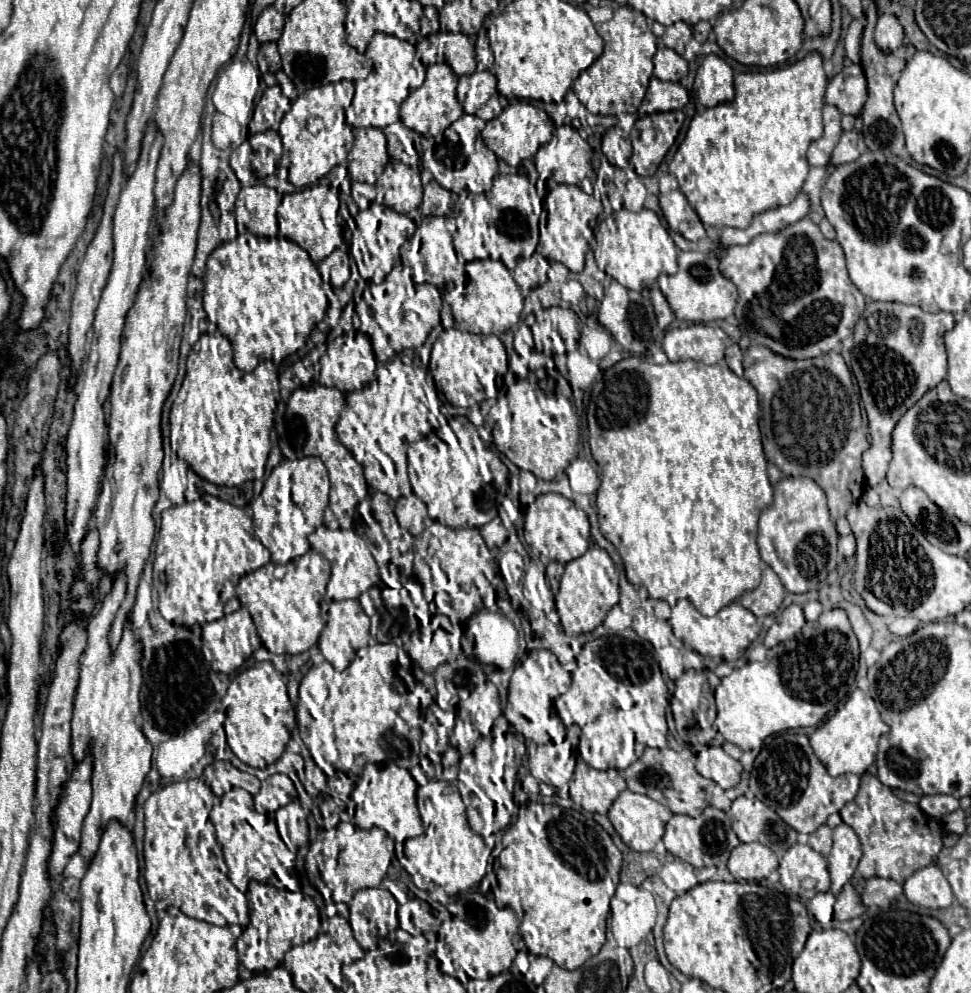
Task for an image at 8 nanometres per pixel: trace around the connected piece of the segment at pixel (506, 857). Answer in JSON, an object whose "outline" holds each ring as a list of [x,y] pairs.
{"outline":[[[530,802],[522,810],[522,814],[517,816],[516,822],[503,834],[504,849],[498,857],[500,868],[496,871],[500,888],[492,891],[498,907],[510,906],[519,917],[520,935],[528,952],[547,956],[566,970],[580,968],[590,956],[594,956],[602,948],[606,940],[606,918],[610,912],[610,900],[614,896],[622,866],[622,854],[614,846],[606,830],[592,820],[590,838],[588,826],[578,818],[584,816],[576,810]]]}

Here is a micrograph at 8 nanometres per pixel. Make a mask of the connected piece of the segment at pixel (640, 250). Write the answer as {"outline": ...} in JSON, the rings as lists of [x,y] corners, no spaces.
{"outline":[[[623,194],[623,207],[620,212],[613,214],[615,228],[607,228],[606,220],[598,225],[595,230],[595,236],[598,242],[598,248],[596,248],[596,262],[600,268],[604,268],[604,272],[608,276],[612,276],[614,280],[618,280],[622,286],[630,288],[630,290],[636,290],[636,292],[642,292],[642,288],[650,288],[660,274],[674,274],[678,270],[676,266],[676,258],[678,258],[678,248],[676,244],[672,242],[668,230],[662,226],[660,218],[656,212],[648,210],[648,208],[642,208],[640,212],[630,212],[624,208],[624,194]]]}

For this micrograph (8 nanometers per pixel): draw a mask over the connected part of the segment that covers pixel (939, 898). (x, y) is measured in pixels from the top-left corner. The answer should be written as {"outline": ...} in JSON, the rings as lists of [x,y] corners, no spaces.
{"outline":[[[936,864],[914,872],[914,876],[910,876],[902,888],[904,896],[916,906],[940,910],[948,908],[954,902],[952,888]]]}

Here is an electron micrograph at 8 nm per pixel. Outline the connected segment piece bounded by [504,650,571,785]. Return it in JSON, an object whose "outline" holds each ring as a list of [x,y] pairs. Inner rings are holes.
{"outline":[[[532,650],[530,656],[516,666],[510,688],[508,688],[508,704],[504,708],[504,716],[516,732],[524,734],[528,752],[528,769],[530,774],[541,782],[552,785],[550,781],[542,781],[546,768],[554,764],[557,754],[561,753],[559,746],[566,736],[566,727],[554,708],[554,700],[568,691],[571,684],[570,673],[567,672],[557,657],[548,650]]]}

